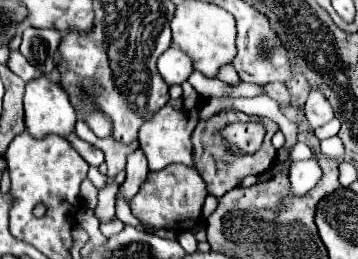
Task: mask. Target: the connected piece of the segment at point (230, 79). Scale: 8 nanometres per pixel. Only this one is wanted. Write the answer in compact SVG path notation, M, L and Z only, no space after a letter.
M224 65L224 67L220 67L216 79L224 81L224 83L232 83L232 85L238 85L238 83L240 83L240 79L238 79L238 75L236 75L236 71L234 71L232 65Z

